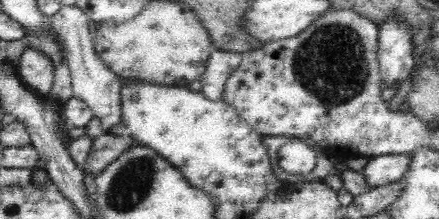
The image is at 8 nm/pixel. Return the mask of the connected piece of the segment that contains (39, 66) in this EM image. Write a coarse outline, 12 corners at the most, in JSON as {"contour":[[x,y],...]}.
{"contour":[[27,47],[17,70],[37,92],[49,91],[55,70],[49,55]]}

